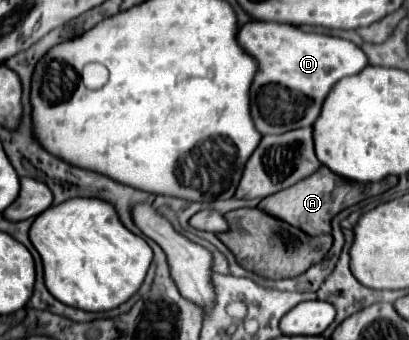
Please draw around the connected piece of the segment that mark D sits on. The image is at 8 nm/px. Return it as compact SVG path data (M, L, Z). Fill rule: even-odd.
M252 20L240 26L238 42L260 64L250 88L250 112L260 134L282 134L312 126L334 84L368 66L362 48L350 40L304 32L290 24Z

